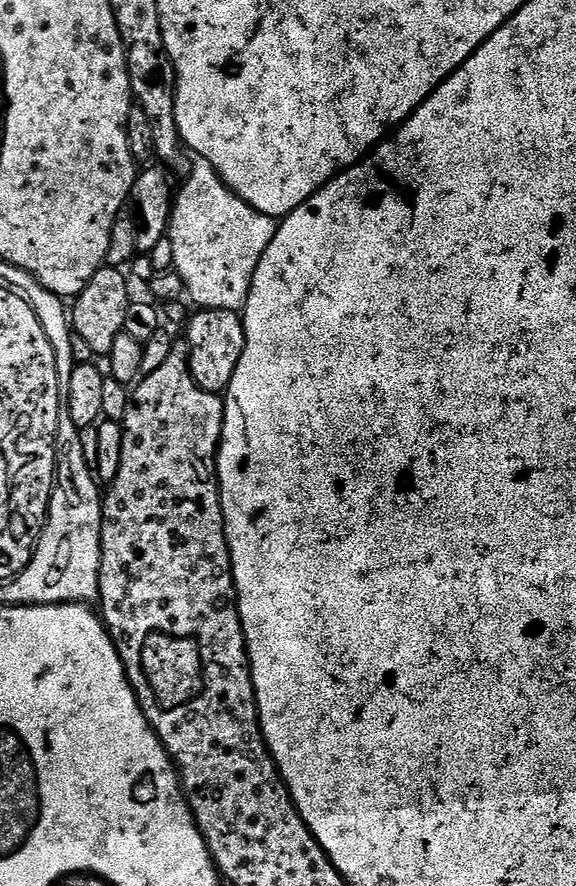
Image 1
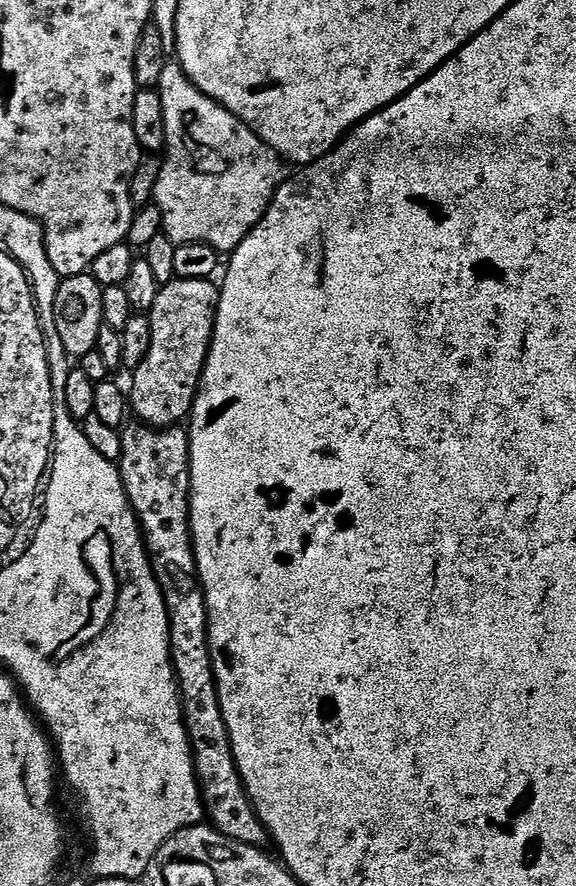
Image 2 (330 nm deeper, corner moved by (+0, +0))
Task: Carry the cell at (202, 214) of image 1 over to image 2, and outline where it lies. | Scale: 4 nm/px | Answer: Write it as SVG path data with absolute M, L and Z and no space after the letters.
M169 62L162 70L158 91L166 122L166 151L162 156L154 202L162 210L163 233L175 245L205 240L215 246L217 252L231 254L248 237L250 230L258 226L276 189L284 183L285 161L245 120L240 120L220 101L206 95L179 62Z

